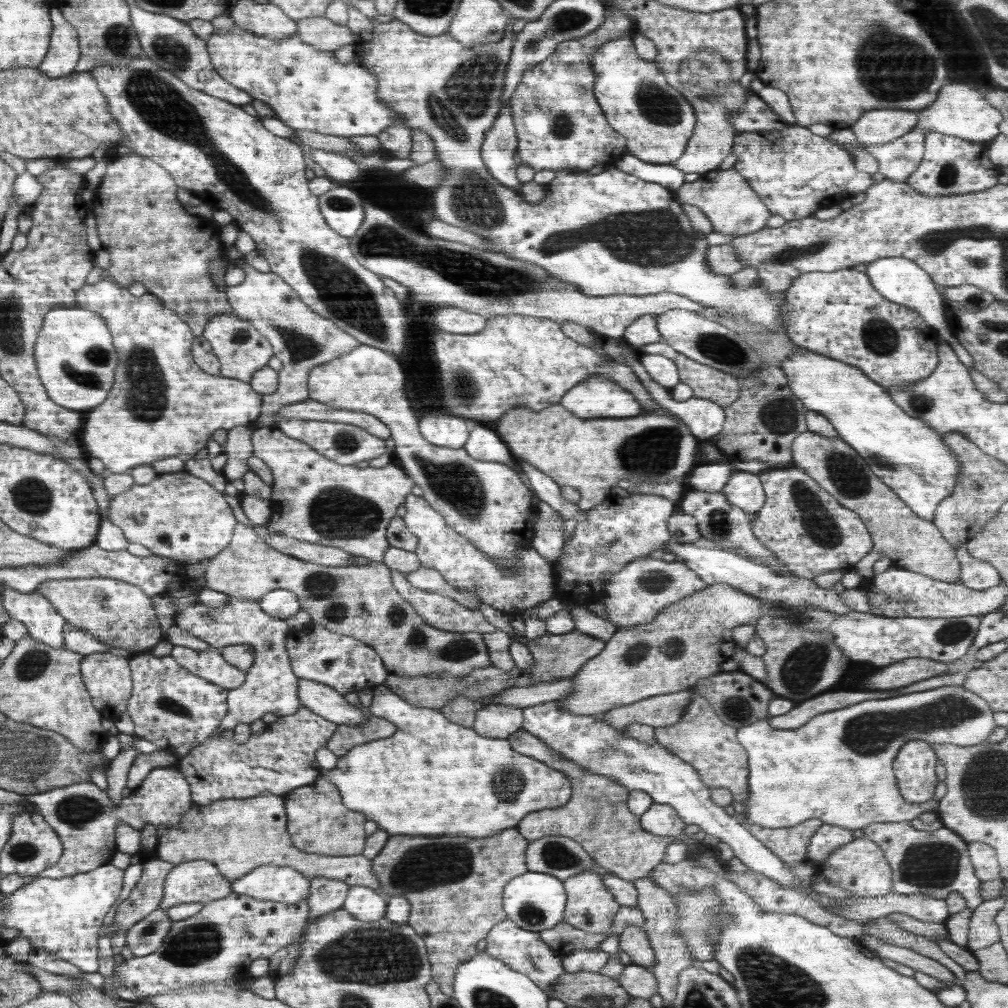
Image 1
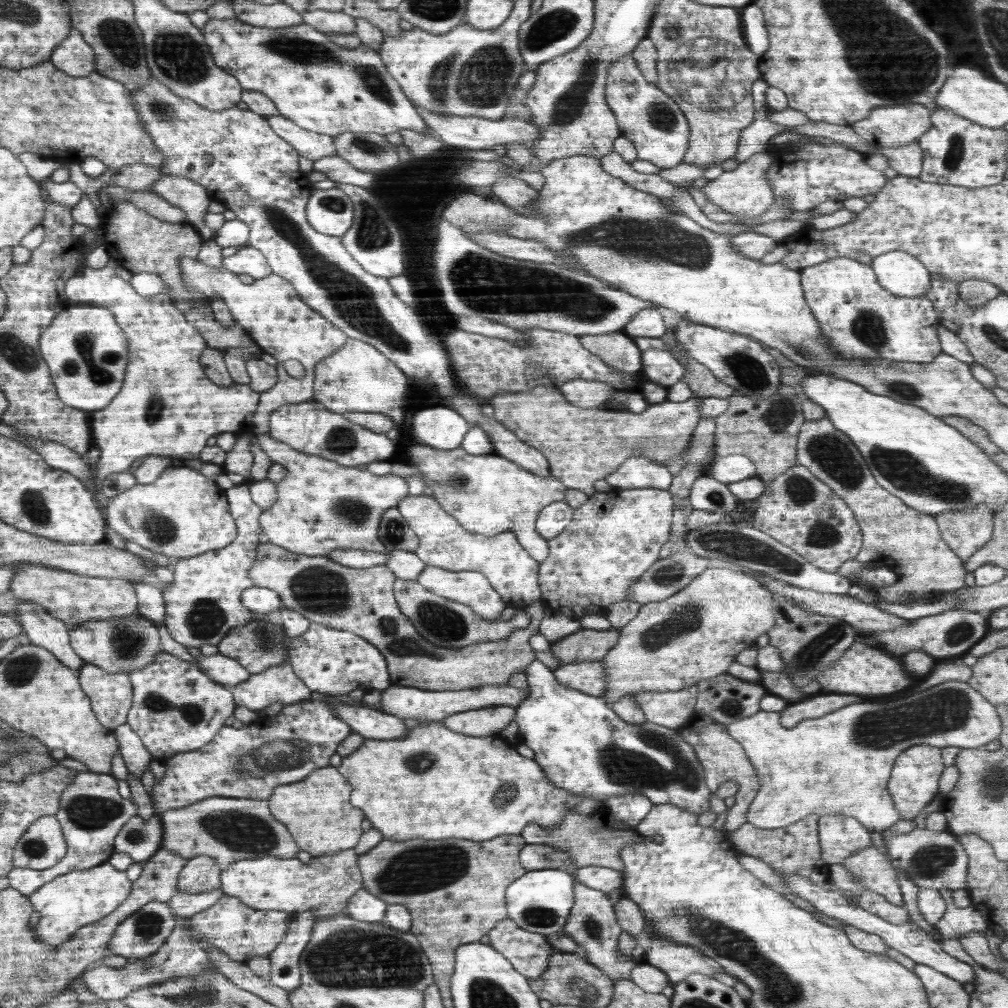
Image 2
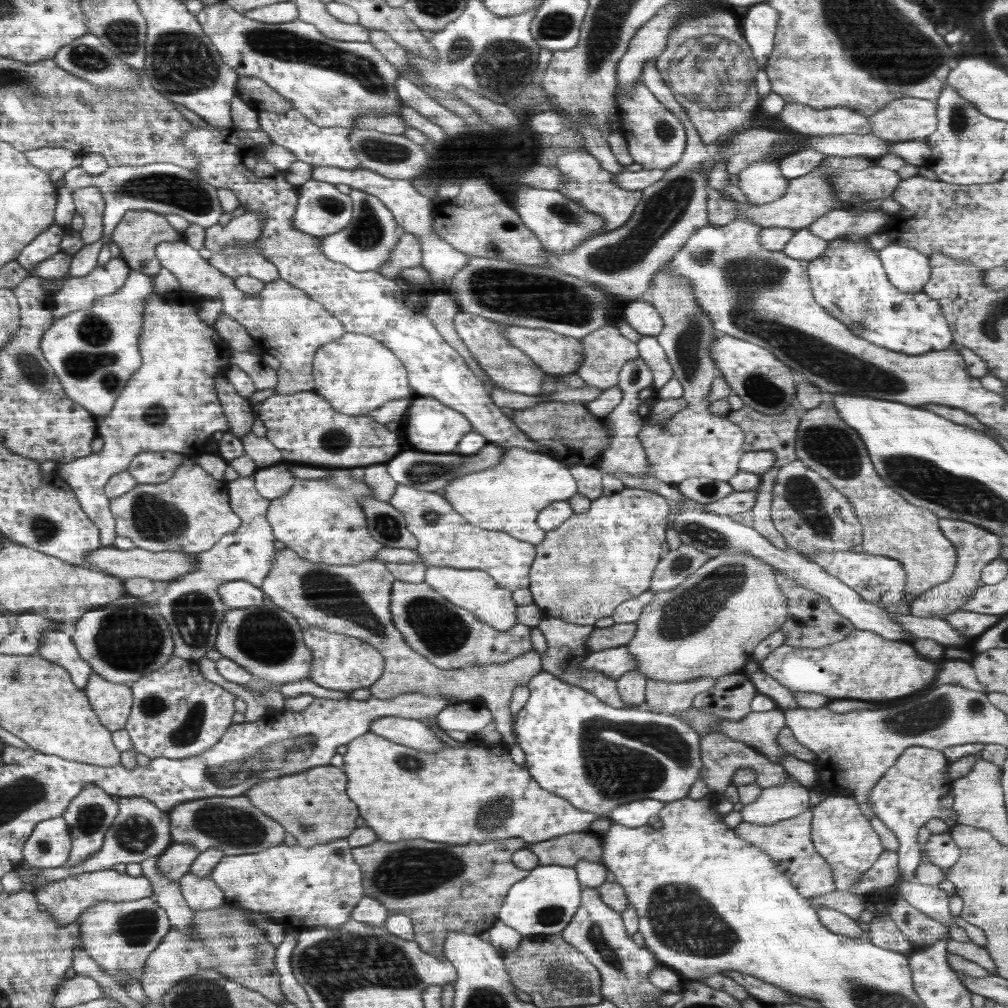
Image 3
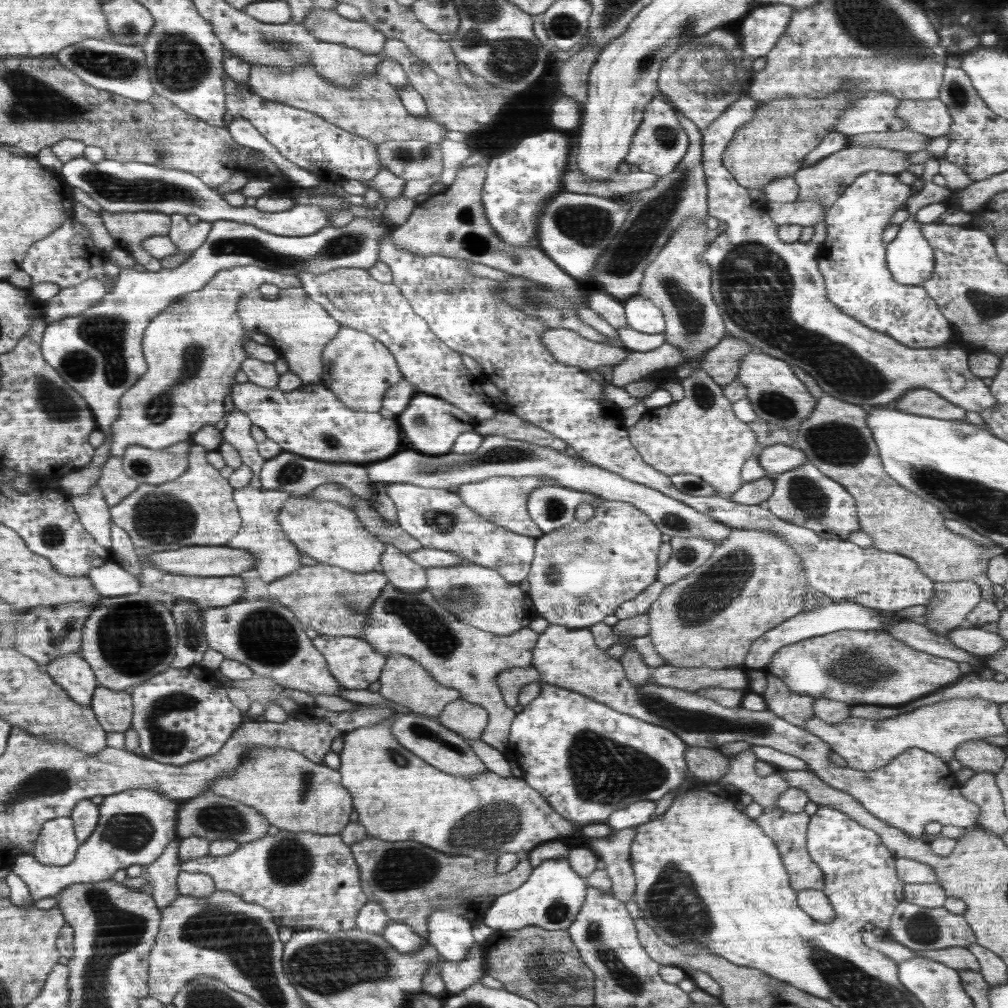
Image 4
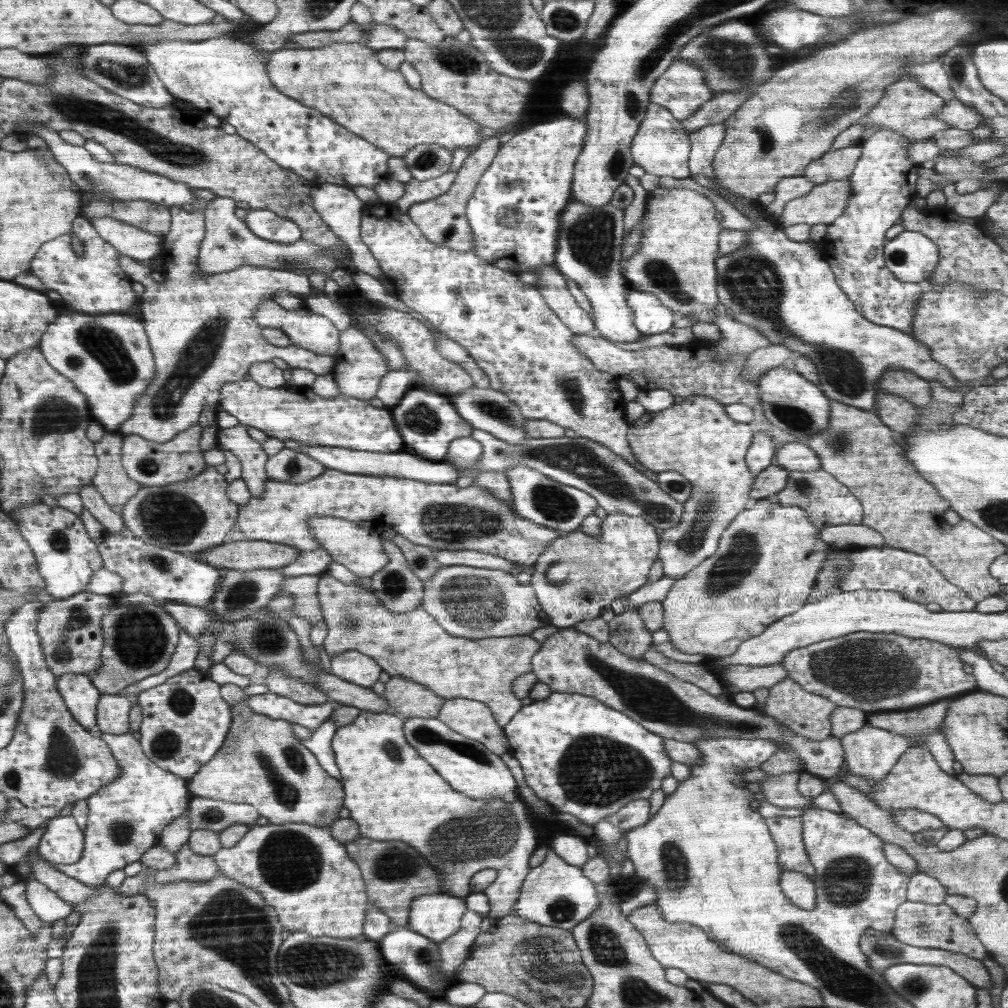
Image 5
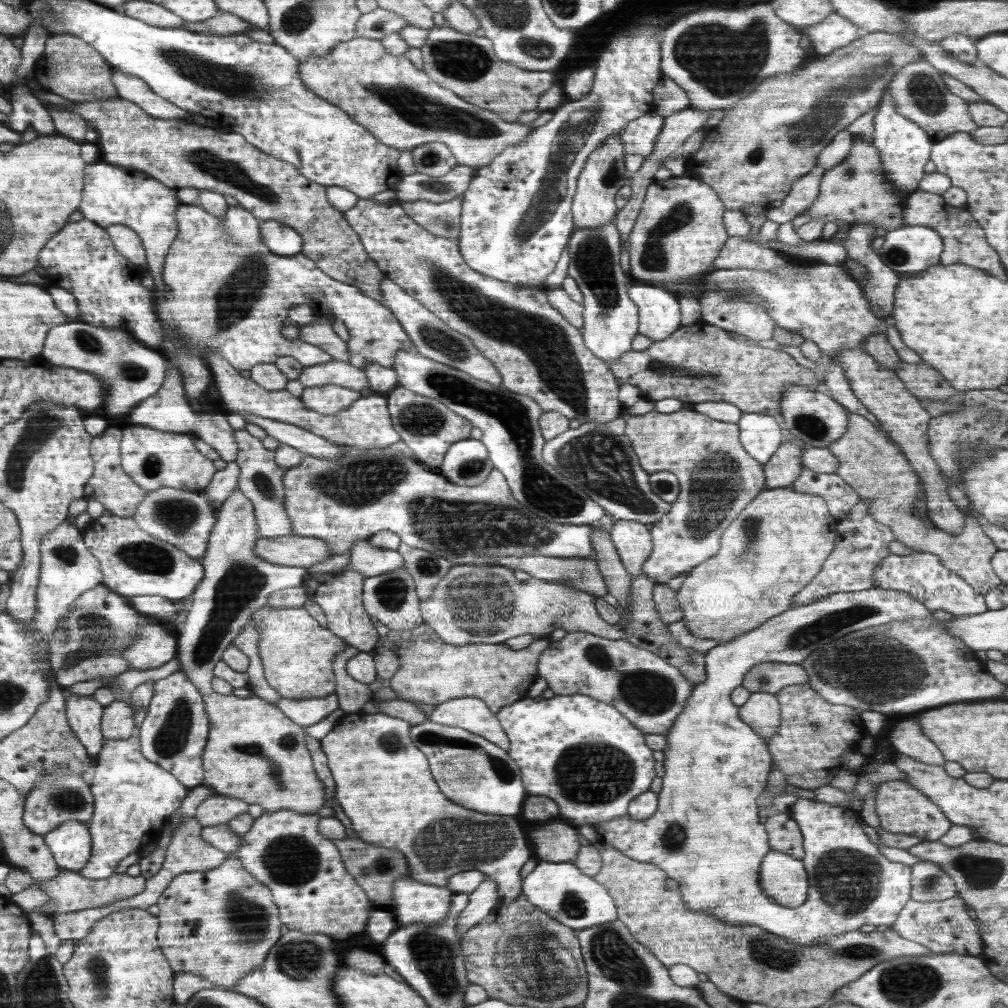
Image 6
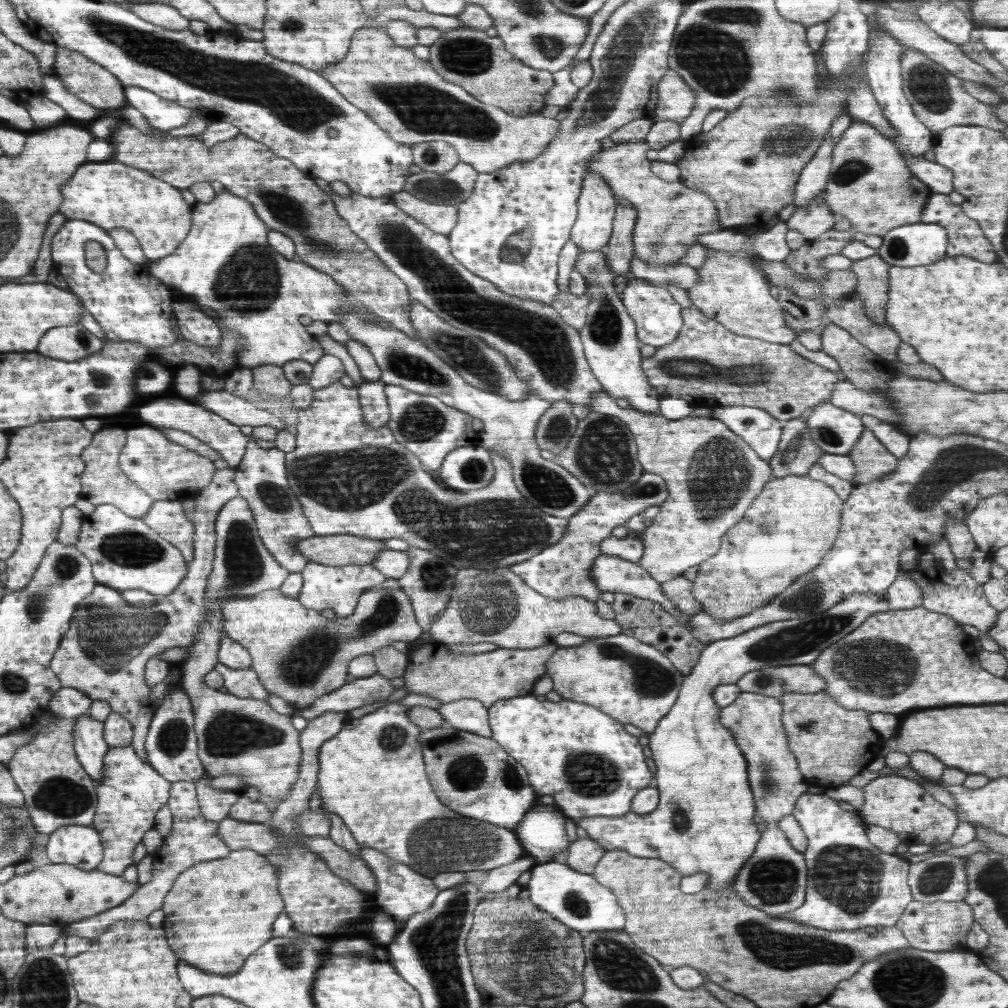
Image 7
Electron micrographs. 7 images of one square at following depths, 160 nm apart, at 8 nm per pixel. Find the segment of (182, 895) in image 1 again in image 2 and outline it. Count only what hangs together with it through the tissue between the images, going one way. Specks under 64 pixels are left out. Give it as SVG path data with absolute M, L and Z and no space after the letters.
M201 855L188 859L181 870L177 892L202 893L220 890L221 868L212 857Z

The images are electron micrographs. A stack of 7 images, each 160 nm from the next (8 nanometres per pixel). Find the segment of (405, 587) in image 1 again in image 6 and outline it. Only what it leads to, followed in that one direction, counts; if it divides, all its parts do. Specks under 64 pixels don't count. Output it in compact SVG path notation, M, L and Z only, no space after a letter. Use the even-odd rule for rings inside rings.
M423 622L410 630L390 630L388 639L379 637L376 647L386 647L397 654L400 666L396 674L390 678L390 688L398 695L398 699L410 702L439 705L453 698L476 697L483 700L490 712L496 714L505 706L522 700L527 696L530 686L538 677L538 659L550 643L549 638L540 638L521 650L513 650L504 643L474 643L453 645L444 642L428 624ZM347 645L344 650L334 656L334 662L332 662L334 679L336 679L335 692L339 700L339 707L348 718L361 714L362 710L372 702L372 694L374 692L374 688L371 685L354 680L346 672L348 660L359 652L358 648Z

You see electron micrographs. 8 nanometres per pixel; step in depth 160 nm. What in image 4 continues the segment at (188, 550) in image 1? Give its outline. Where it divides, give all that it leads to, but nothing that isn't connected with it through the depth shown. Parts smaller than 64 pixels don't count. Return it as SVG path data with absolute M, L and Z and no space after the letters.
M192 444L189 450L189 467L186 472L164 484L139 484L138 488L112 507L112 522L120 525L129 535L136 548L148 553L178 550L189 546L225 545L241 528L241 515L233 498L235 488L229 479L222 478L218 467L209 463L205 447Z

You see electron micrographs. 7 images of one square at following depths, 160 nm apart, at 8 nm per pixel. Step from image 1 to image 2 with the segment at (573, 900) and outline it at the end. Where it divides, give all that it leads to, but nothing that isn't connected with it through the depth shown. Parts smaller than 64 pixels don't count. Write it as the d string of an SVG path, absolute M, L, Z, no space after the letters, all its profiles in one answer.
M577 881L573 890L574 905L570 909L563 932L579 945L580 953L585 954L589 958L589 962L598 967L608 978L611 978L614 984L619 978L630 981L632 969L644 962L644 959L636 961L631 954L627 957L619 951L619 938L623 930L618 924L614 907L607 894Z

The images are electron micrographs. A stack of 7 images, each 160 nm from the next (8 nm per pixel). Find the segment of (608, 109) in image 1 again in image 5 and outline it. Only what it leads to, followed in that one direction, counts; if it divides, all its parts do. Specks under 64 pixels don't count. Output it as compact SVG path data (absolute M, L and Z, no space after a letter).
M650 103L646 109L645 119L638 125L638 130L633 136L631 155L638 166L642 166L648 174L654 176L672 176L672 178L688 178L689 171L690 139L685 133L682 123L663 106Z

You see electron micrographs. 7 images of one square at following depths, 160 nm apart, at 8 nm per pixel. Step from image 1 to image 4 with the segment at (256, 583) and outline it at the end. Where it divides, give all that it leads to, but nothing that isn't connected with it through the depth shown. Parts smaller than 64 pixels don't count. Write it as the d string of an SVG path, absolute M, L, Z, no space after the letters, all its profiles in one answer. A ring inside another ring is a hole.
M320 563L301 566L292 574L269 582L268 592L271 600L288 607L306 628L322 635L359 638L367 623L369 608L387 584L388 577L380 569L354 573L339 566ZM389 654L386 658L386 666L379 676L380 685L378 689L378 692L386 700L392 700L396 704L406 706L411 713L438 718L447 704L461 697L459 690L442 686L439 682L436 682L428 674L428 671L413 658L403 654ZM532 666L510 668L497 676L498 686L506 701L506 706L518 709L520 691L531 682L540 681L539 672Z

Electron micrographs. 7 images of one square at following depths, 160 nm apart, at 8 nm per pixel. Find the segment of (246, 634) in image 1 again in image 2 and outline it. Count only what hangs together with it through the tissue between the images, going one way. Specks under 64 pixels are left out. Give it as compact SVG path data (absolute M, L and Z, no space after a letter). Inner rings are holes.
M248 482L234 485L226 494L229 495L229 510L233 511L237 523L237 536L232 544L198 557L176 560L174 566L170 566L174 580L162 587L165 626L170 636L185 647L218 646L238 625L249 626L256 618L256 614L241 603L241 592L253 585L249 572L257 561L258 538L263 534L260 516L264 510L253 501ZM285 660L280 666L272 666L260 674L251 674L248 680L232 687L238 706L262 711L274 702L294 705L310 700L310 687L298 678L293 665Z

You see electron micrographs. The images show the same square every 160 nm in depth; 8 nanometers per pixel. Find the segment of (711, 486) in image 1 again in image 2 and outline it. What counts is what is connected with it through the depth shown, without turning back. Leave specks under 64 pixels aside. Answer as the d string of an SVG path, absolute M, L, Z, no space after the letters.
M728 455L718 459L708 467L708 475L718 482L730 484L755 476L755 464L744 455Z

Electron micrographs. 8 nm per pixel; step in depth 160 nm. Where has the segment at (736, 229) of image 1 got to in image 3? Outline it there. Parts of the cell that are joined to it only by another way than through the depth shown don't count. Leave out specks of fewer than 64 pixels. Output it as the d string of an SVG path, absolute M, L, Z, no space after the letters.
M778 160L755 162L736 175L739 188L752 205L774 202L789 185L789 180L780 172Z

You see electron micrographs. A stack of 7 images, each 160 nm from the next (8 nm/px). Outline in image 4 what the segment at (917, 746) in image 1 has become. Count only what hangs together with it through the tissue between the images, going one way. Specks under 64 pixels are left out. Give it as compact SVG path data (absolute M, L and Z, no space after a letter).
M556 624L548 626L539 634L534 645L531 666L539 672L541 682L584 694L618 712L664 726L687 746L717 749L728 742L749 742L800 758L824 784L850 794L873 816L890 824L890 827L902 830L908 837L921 837L925 832L924 826L930 822L962 829L974 827L978 823L979 806L962 796L962 785L948 764L924 749L909 748L886 767L872 772L836 766L830 763L829 757L833 754L830 744L768 709L756 712L741 706L726 708L711 698L701 697L697 692L658 686L652 681L639 687L633 685L626 678L621 662L611 657L608 649L598 648L587 628L570 629Z

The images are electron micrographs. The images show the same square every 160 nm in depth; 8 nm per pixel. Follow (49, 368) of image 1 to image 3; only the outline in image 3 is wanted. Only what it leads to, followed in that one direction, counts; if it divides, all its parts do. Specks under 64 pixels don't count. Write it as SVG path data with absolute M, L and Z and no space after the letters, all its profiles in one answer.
M130 270L126 273L124 285L116 294L98 298L90 309L72 312L57 319L53 322L54 326L45 330L46 342L41 342L41 350L46 350L46 360L54 371L58 371L58 378L62 378L61 385L66 386L66 394L70 394L70 398L74 398L74 402L85 407L95 419L104 418L110 413L128 379L142 364L138 336L144 323L146 298L154 296L152 276L142 274L142 271Z

